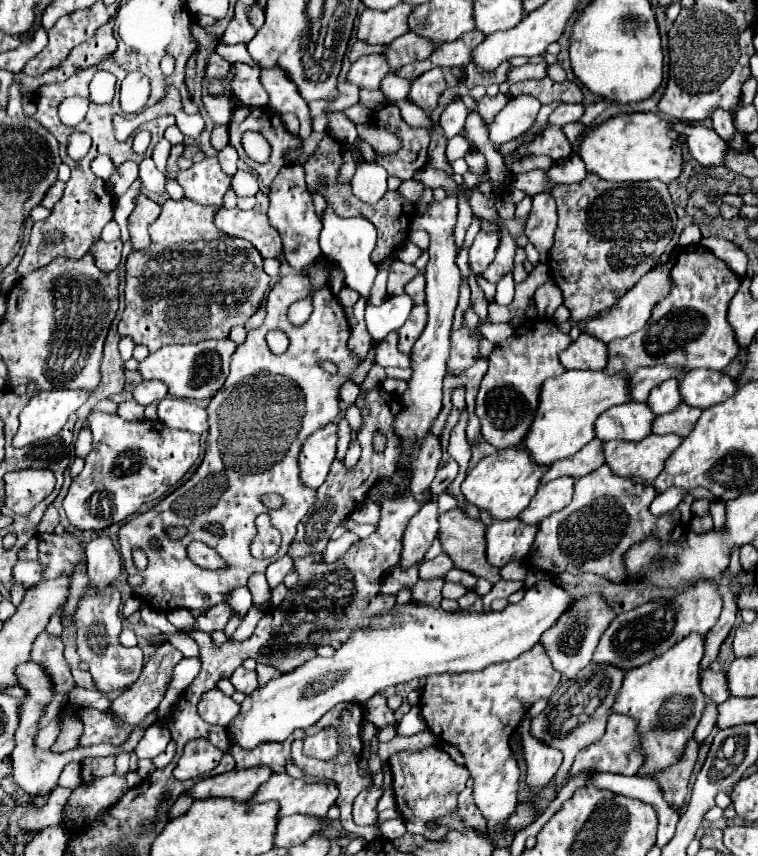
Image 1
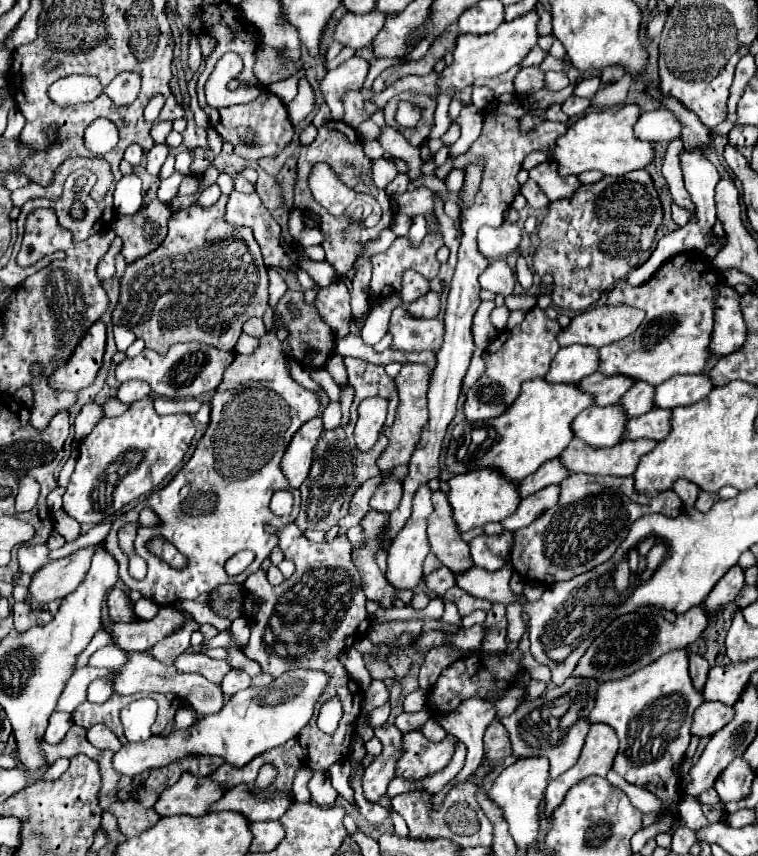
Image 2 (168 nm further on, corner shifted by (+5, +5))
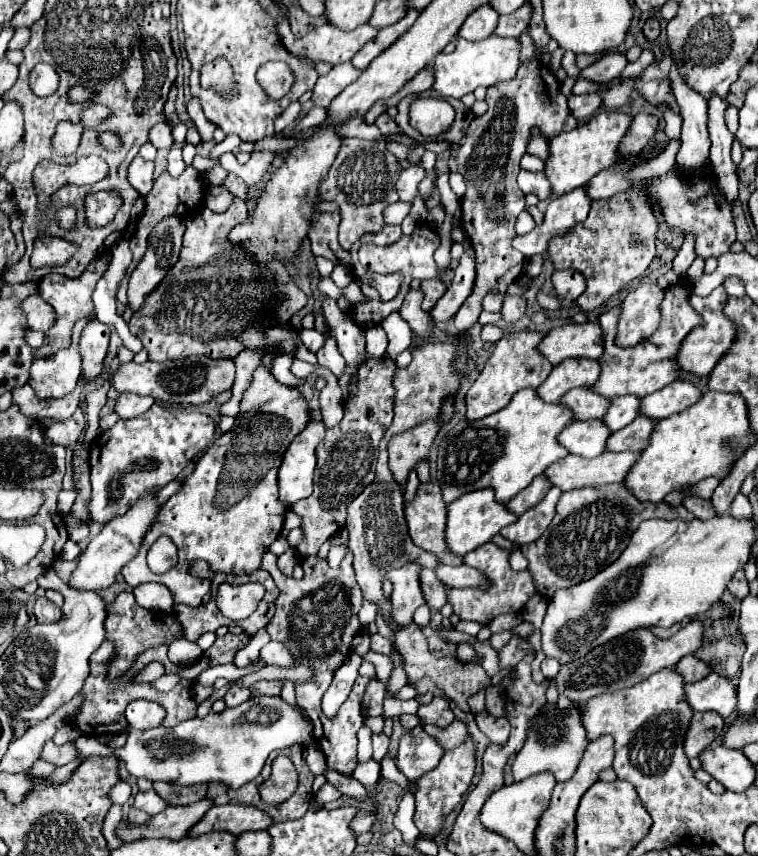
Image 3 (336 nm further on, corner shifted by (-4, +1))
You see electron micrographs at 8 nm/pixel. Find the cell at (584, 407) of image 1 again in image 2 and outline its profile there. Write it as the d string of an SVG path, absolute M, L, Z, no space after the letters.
M543 378L523 382L519 398L503 416L479 422L463 420L451 428L445 448L445 468L451 476L477 468L493 468L507 480L519 482L567 448L573 440L571 420L591 404L593 396L575 384L549 384Z

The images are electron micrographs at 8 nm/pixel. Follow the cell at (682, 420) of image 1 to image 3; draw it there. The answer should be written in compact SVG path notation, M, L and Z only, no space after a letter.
M638 416L632 424L614 432L608 438L608 450L612 450L612 452L624 452L624 450L642 452L650 444L654 428L656 428L656 420L652 420L648 416Z

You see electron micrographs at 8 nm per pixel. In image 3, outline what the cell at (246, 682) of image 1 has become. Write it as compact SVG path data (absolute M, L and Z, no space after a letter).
M234 684L234 686L226 692L224 702L226 702L228 708L234 708L234 706L246 702L250 696L252 696L252 694L250 694L250 688L246 688L246 686L242 686L242 684Z

